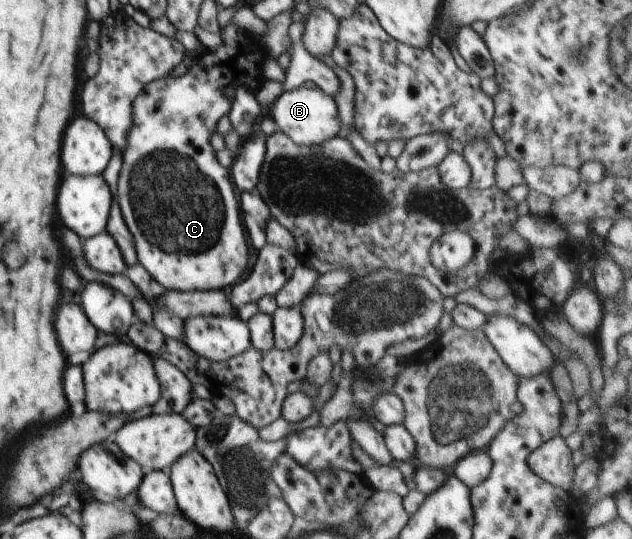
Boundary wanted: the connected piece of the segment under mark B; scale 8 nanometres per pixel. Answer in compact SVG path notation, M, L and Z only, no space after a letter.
M299 87L289 92L284 92L272 104L272 116L278 131L285 133L294 143L303 146L323 144L341 132L338 107L331 95L318 88Z

